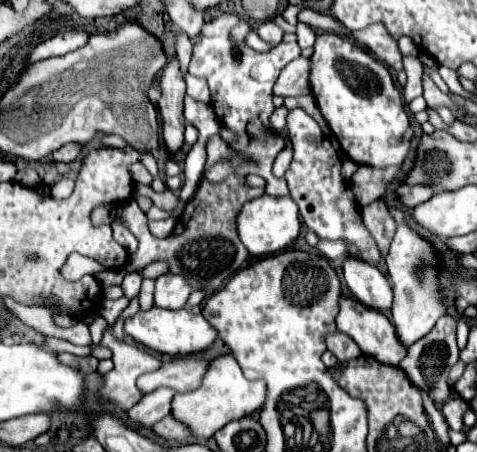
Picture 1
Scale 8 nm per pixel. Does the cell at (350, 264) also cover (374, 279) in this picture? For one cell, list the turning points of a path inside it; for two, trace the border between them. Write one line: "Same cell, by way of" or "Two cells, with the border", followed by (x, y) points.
Same cell, by way of (376, 277)

